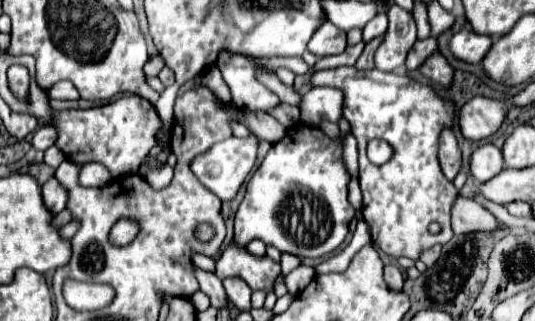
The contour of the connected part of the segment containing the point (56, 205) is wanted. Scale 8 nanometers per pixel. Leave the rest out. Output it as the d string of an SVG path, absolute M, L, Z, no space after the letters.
M49 178L41 186L41 194L43 194L43 204L53 214L59 214L65 208L65 204L67 204L67 194L65 194L63 186L59 186L59 182L55 182L55 178Z

